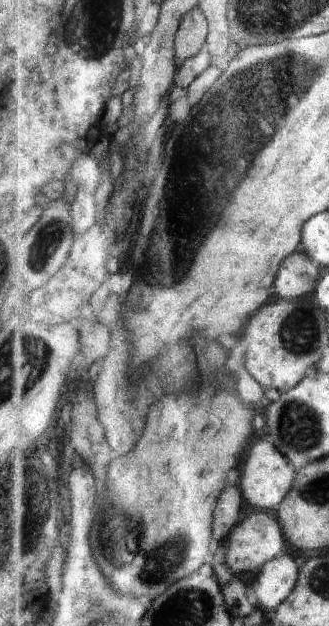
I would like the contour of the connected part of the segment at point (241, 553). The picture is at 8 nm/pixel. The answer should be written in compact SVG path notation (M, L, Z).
M259 511L249 515L231 537L229 547L229 565L237 573L255 571L257 567L275 559L281 551L285 551L285 535L273 515L267 511Z

